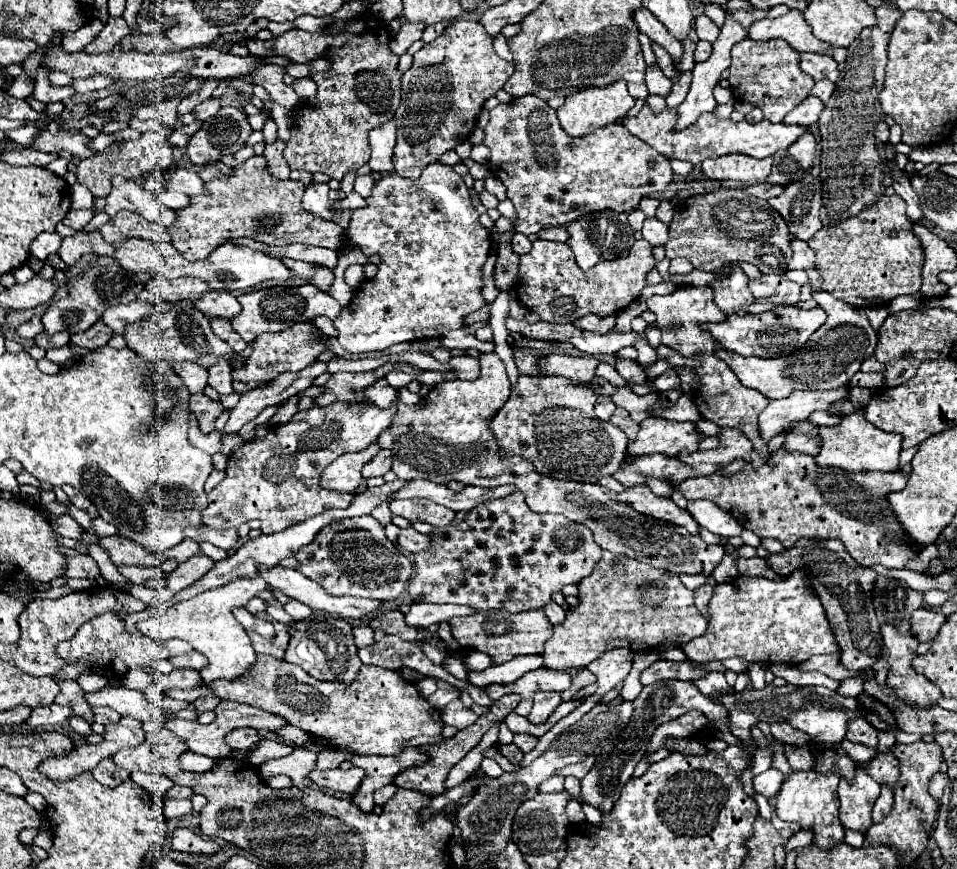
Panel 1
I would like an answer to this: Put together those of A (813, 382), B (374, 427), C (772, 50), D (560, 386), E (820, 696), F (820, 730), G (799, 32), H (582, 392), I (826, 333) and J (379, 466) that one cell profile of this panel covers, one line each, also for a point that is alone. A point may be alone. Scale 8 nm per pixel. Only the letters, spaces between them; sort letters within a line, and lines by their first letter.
A I
B
C
D H
E F
G
J

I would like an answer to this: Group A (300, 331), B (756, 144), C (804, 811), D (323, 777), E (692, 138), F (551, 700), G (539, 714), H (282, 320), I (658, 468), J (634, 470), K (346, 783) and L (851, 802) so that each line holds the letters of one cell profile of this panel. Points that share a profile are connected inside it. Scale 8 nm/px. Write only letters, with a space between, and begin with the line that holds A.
A
B E
C
D K
F G
H
I J
L

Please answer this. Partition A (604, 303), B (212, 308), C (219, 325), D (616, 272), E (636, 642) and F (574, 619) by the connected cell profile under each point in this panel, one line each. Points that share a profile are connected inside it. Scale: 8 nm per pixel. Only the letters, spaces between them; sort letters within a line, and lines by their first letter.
A D
B
C
E F

